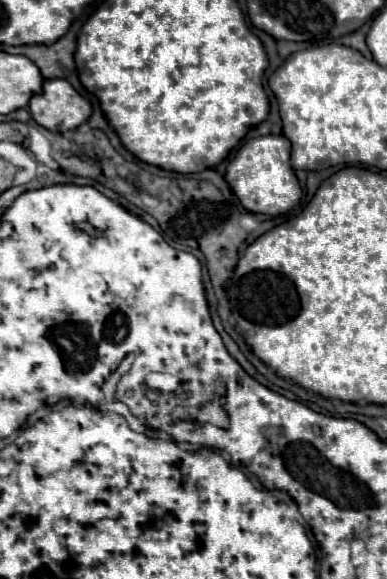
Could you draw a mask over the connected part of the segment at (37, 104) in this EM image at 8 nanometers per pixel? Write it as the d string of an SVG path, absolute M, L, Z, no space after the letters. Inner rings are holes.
M45 80L43 94L35 94L29 102L33 120L49 130L75 130L89 120L93 108L67 80Z

